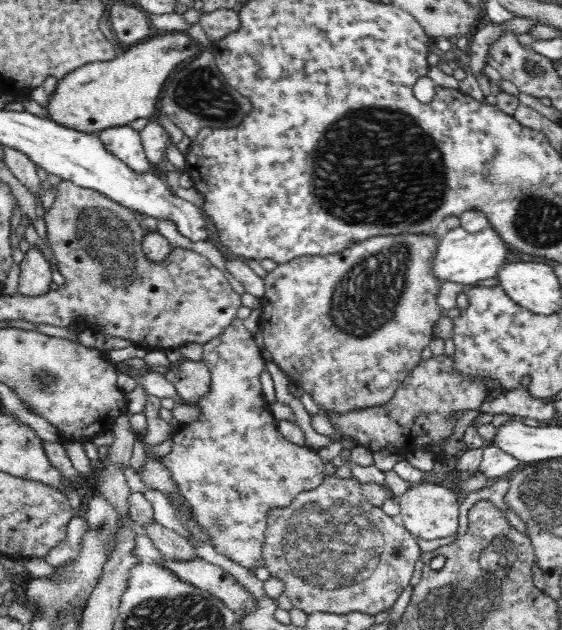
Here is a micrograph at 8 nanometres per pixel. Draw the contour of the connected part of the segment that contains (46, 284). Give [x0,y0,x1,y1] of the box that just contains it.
[18,245,51,296]

